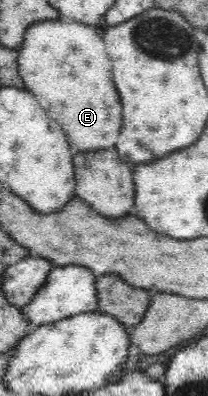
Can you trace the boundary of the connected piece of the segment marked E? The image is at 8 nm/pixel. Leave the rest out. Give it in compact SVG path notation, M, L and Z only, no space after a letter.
M61 19L42 20L31 24L25 31L23 42L18 49L18 71L23 82L39 100L39 104L47 110L47 114L57 120L67 138L69 144L79 150L97 150L97 148L111 148L121 130L121 98L113 84L111 74L111 60L107 56L103 38L97 36L98 28L72 21L63 22Z

